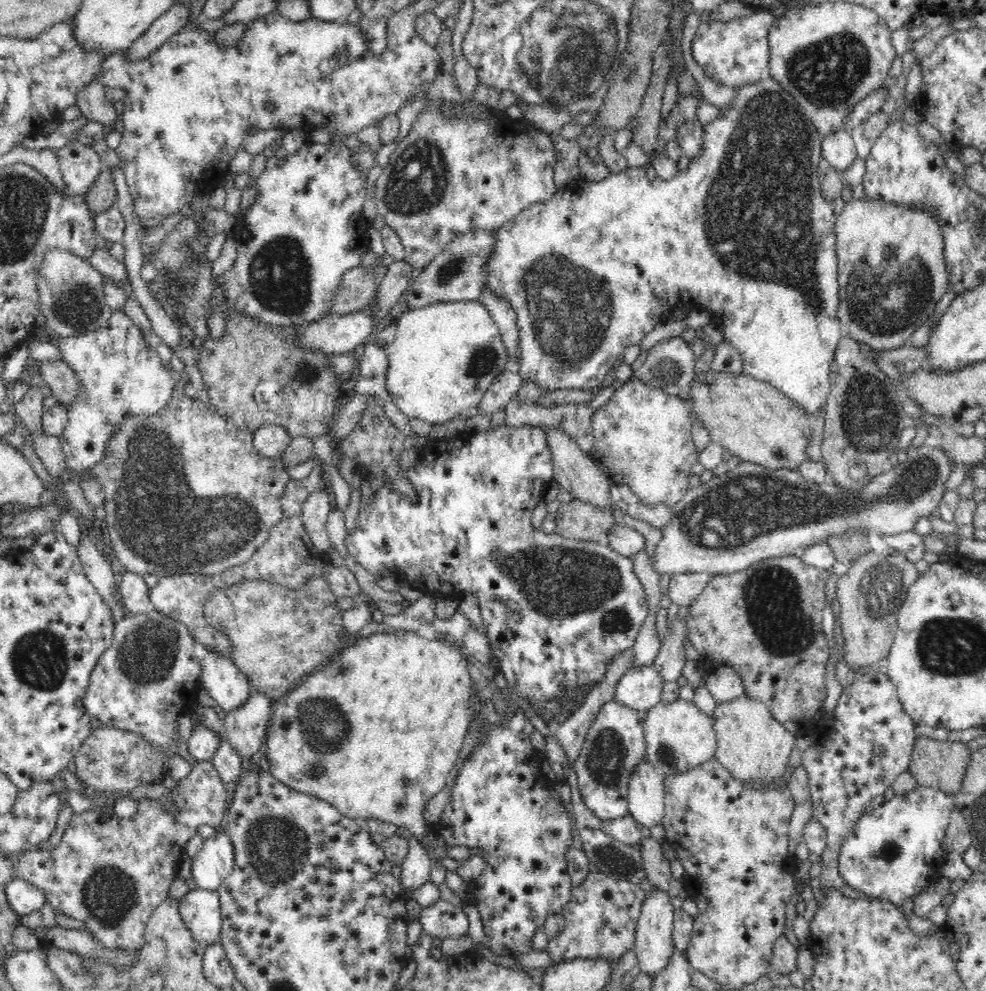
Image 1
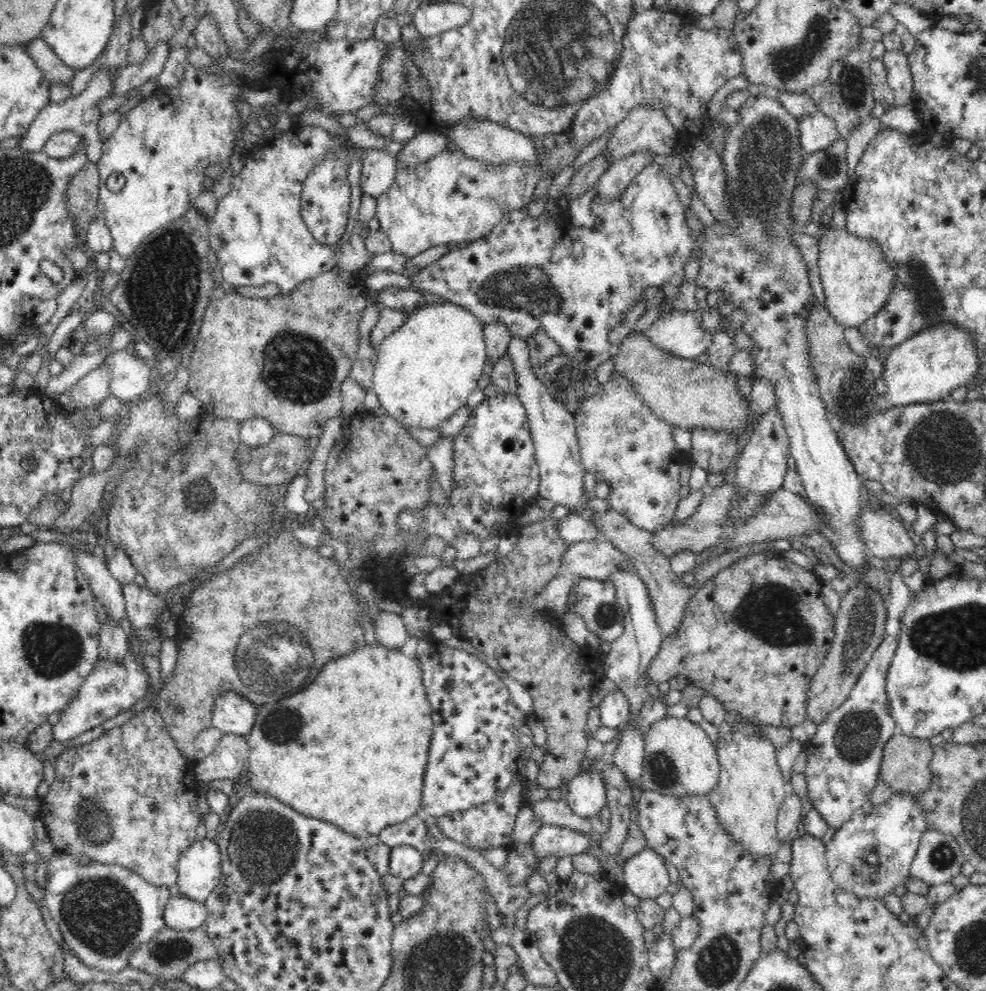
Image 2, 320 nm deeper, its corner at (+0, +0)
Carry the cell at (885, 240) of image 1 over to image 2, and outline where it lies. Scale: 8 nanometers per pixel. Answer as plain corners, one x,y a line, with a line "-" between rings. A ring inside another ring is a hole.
831,226
818,240
818,244
820,249
818,267
820,267
820,280
824,290
825,308
842,327
858,328
869,316
876,314
886,304
890,291
895,285
896,267
886,261
877,242
850,235
846,228

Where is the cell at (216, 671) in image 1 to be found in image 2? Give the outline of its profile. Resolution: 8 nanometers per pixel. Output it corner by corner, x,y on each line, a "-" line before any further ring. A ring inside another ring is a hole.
227,692
216,700
211,726
218,728
223,735
247,735
257,720
258,709
246,697

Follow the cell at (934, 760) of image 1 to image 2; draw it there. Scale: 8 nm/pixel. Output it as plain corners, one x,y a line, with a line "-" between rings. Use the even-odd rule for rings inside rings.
895,734
886,742
878,780
888,783
892,790
904,794
920,795
930,784
932,773
930,761
933,757
934,747
929,740
918,739
902,734

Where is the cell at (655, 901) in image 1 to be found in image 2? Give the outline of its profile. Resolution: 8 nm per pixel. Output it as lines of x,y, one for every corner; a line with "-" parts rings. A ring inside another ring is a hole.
645,847
640,853
625,860
624,887
639,899
655,900
671,883
665,858
653,848

